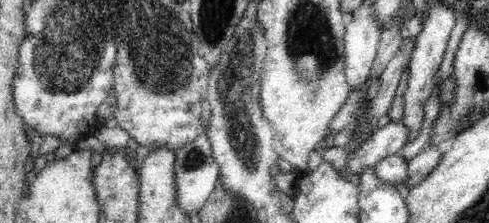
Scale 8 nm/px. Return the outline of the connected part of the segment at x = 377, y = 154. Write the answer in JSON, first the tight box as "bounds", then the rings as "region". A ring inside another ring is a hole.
{"bounds":[347,120,408,176],"region":[[[400,120],[378,127],[356,151],[348,155],[347,172],[359,176],[365,168],[374,167],[388,156],[400,154],[408,142],[408,134],[407,127]]]}

